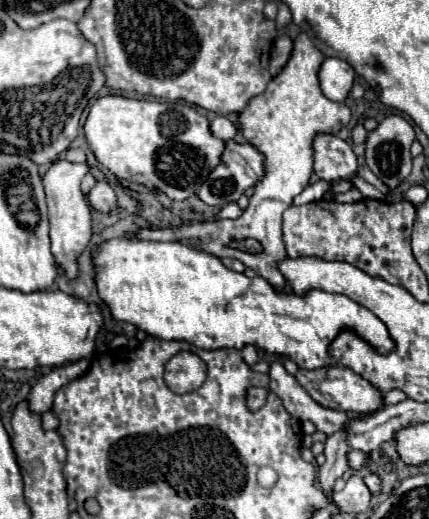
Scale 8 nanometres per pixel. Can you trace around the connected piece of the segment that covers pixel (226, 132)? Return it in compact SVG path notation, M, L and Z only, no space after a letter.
M216 115L216 117L210 121L210 129L212 129L212 135L216 135L216 137L222 139L222 141L234 139L234 135L238 133L236 125L234 125L228 117L222 117L222 115Z

